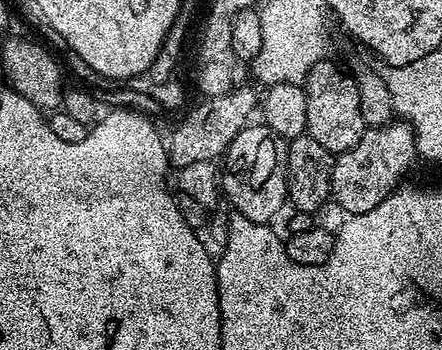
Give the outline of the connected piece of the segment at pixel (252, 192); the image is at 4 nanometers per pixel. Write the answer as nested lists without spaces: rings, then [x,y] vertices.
[[[248,124],[235,137],[233,144],[229,144],[221,162],[221,190],[234,213],[267,224],[282,208],[283,202],[285,206],[288,201],[287,143],[288,139],[277,136],[277,132],[268,126]]]

